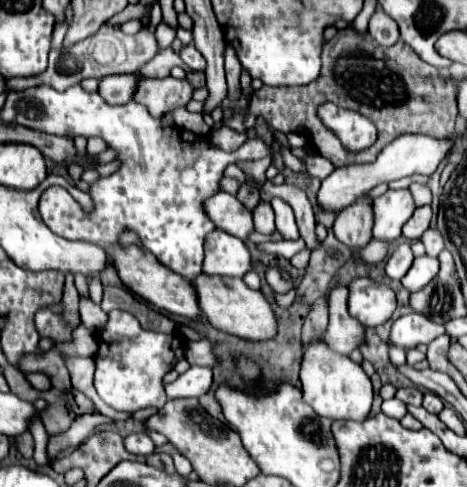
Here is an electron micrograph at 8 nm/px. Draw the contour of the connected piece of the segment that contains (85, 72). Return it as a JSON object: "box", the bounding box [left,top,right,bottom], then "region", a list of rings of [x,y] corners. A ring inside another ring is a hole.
{"box":[17,24,157,90],"region":[[[103,24],[91,38],[85,38],[83,42],[77,42],[75,46],[71,46],[71,50],[67,50],[65,46],[61,48],[53,48],[49,52],[49,66],[45,72],[41,72],[39,76],[31,76],[31,78],[19,78],[17,90],[25,90],[25,88],[33,88],[39,84],[47,84],[53,86],[55,90],[65,90],[67,86],[79,84],[85,78],[105,78],[111,74],[137,74],[141,70],[143,64],[147,64],[153,56],[157,54],[157,40],[151,32],[137,32],[135,36],[125,34],[113,26]]]}

